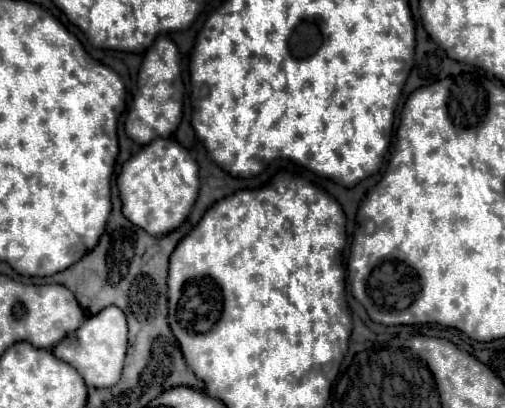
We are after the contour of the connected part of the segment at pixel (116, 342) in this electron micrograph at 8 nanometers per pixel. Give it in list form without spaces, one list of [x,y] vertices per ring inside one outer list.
[[[105,307],[97,315],[85,319],[85,323],[71,335],[71,339],[63,339],[55,345],[53,353],[75,367],[79,375],[85,379],[89,387],[113,387],[123,369],[125,353],[127,353],[127,319],[119,307]]]

